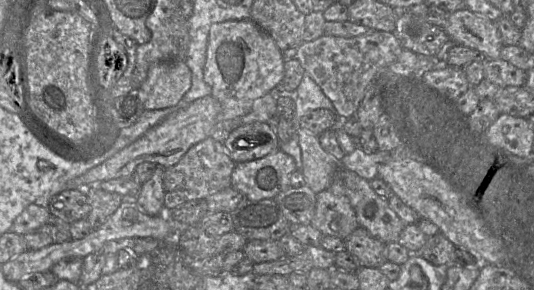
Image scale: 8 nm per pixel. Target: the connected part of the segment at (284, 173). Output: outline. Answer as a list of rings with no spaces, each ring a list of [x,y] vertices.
[[[277,149],[260,159],[236,163],[231,187],[250,200],[274,199],[290,187],[290,175],[296,169],[293,157]]]

